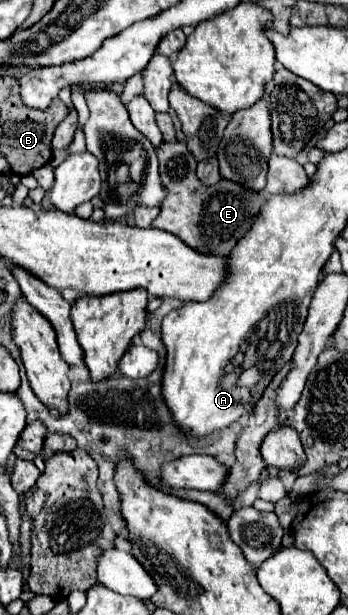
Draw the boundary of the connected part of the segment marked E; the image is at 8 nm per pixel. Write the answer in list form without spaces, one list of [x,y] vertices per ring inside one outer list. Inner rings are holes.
[[[182,140],[162,142],[156,148],[156,154],[160,162],[160,180],[168,194],[160,204],[160,214],[152,226],[178,236],[196,252],[226,256],[232,246],[236,246],[240,236],[252,226],[254,216],[264,204],[264,196],[248,192],[228,180],[220,180],[216,186],[204,186],[196,178],[196,160],[188,156],[188,148]]]

